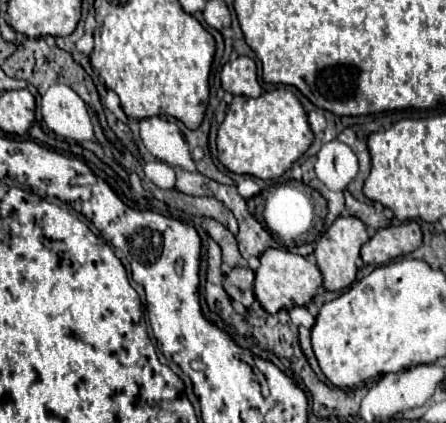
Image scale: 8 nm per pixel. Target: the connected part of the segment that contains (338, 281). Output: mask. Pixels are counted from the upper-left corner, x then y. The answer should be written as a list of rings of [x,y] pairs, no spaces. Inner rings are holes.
[[[339,216],[335,218],[335,222],[323,232],[323,236],[319,238],[317,246],[315,246],[315,264],[319,266],[319,270],[323,272],[323,286],[325,290],[331,292],[341,292],[343,288],[351,286],[351,282],[355,280],[357,274],[357,258],[359,258],[359,250],[361,246],[369,240],[367,236],[367,228],[365,224],[355,218],[355,216]]]

